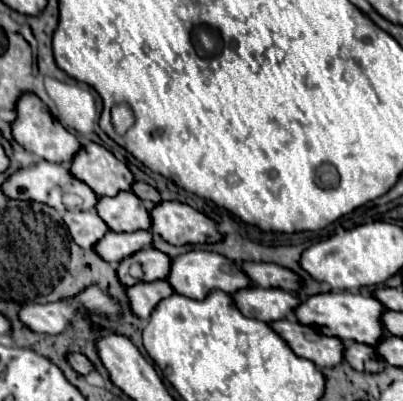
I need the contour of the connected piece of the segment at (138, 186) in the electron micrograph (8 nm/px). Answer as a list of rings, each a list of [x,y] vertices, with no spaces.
[[[135,182],[135,188],[133,188],[133,192],[143,200],[143,204],[147,206],[147,208],[153,208],[153,206],[157,206],[159,202],[161,202],[161,196],[159,196],[159,192],[153,188],[153,186],[149,186],[149,184],[143,184],[143,182]]]

